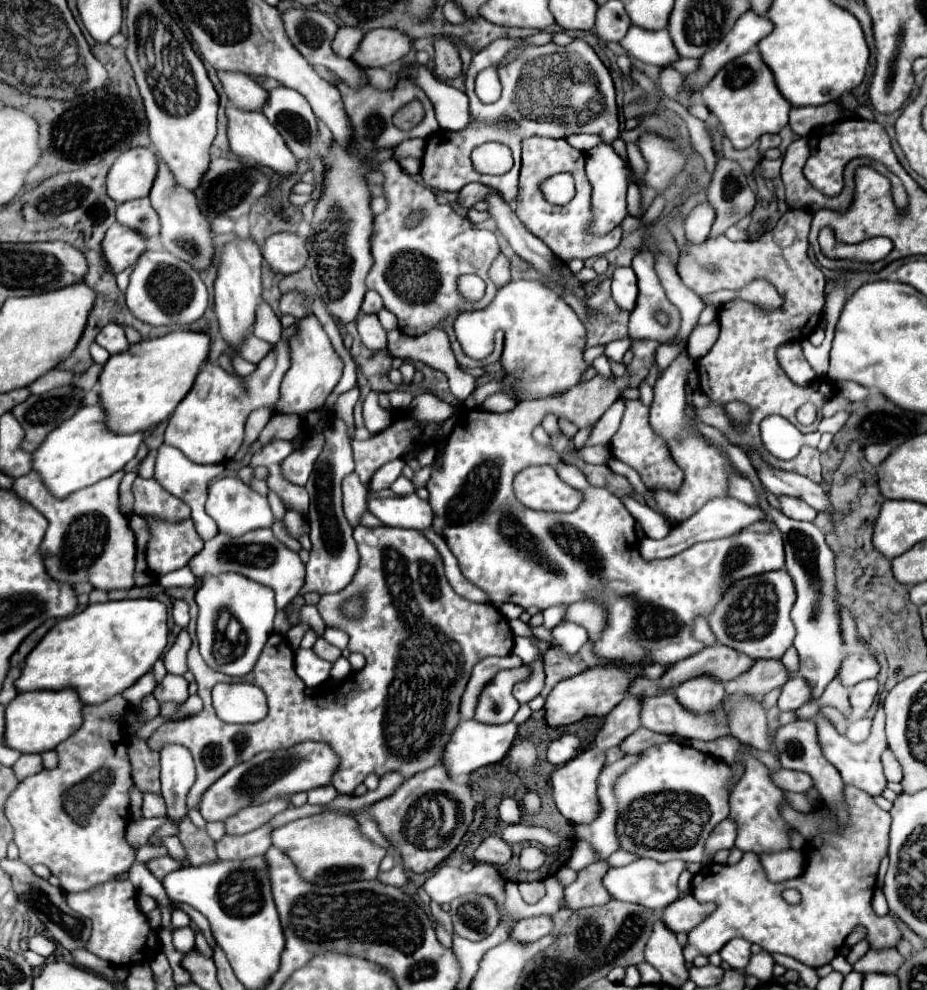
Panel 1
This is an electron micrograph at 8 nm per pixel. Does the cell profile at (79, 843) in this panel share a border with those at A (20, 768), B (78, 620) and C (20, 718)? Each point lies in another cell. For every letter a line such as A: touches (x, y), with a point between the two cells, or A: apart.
A: touches (31, 774)
B: touches (103, 702)
C: touches (75, 731)

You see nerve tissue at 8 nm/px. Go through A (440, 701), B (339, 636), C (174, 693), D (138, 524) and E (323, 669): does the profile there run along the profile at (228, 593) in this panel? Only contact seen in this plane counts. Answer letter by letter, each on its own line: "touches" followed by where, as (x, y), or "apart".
A: touches (198, 643)
B: apart
C: apart
D: apart
E: apart

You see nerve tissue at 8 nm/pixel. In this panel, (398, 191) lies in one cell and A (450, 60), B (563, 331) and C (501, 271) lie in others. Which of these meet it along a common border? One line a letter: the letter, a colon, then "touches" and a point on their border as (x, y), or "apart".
A: apart
B: touches (494, 334)
C: touches (488, 271)

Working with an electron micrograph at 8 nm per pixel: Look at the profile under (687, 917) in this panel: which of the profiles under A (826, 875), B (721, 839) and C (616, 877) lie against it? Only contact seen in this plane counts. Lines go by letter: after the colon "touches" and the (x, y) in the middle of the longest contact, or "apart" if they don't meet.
A: touches (702, 903)
B: apart
C: touches (669, 904)

